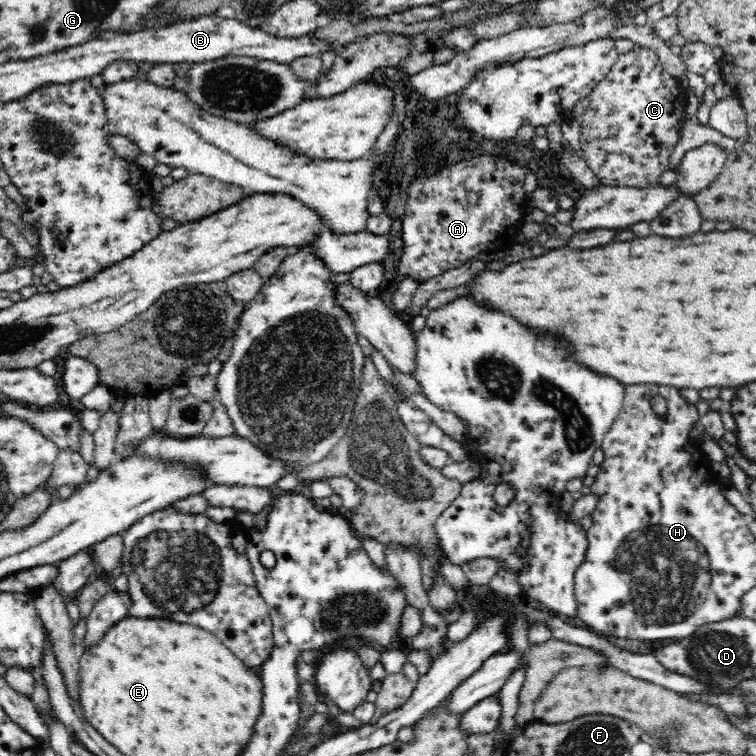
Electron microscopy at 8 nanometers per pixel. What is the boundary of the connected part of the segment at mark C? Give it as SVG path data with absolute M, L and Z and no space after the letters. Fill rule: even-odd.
M634 43L632 50L619 54L610 72L587 96L587 106L578 119L580 152L577 155L602 185L646 188L660 184L658 176L669 168L670 156L681 137L681 128L688 120L685 114L687 99L687 88L678 78L664 71L656 53Z

